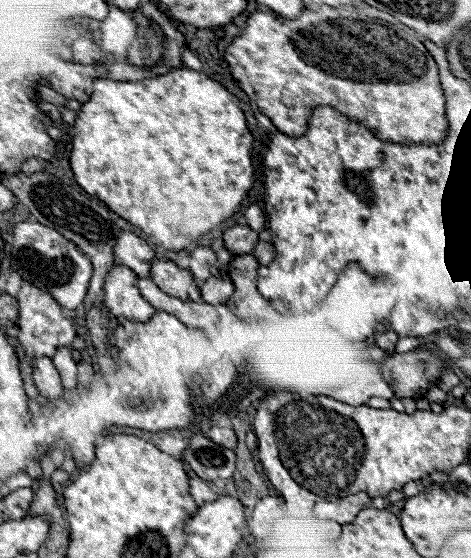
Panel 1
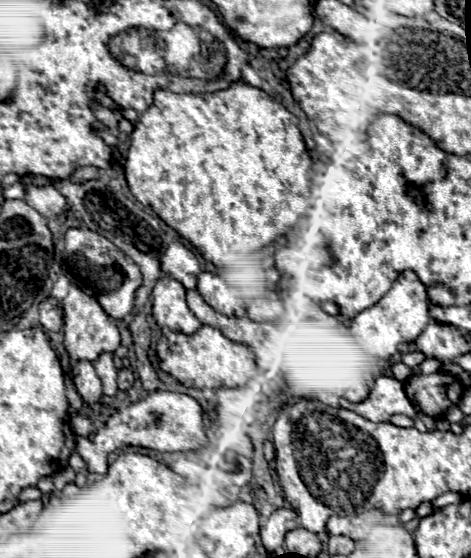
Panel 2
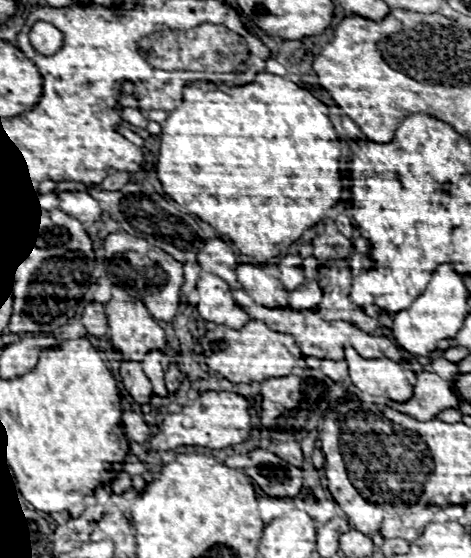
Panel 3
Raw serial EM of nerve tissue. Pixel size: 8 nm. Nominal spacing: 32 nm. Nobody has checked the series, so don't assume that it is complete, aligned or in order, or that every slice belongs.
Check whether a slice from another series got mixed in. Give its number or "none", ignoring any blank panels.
none

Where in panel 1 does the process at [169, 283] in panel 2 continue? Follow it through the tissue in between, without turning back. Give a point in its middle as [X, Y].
[123, 299]

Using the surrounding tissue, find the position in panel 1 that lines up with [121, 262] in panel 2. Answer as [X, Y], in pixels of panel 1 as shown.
[71, 252]

